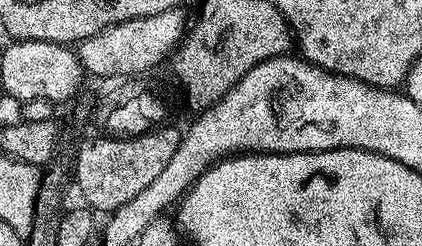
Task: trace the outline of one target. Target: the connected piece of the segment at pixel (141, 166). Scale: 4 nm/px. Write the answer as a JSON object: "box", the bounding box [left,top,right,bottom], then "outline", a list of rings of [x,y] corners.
{"box":[74,127,181,215],"outline":[[[152,127],[136,137],[111,137],[99,135],[93,141],[85,140],[77,152],[74,185],[84,196],[83,204],[93,211],[107,215],[113,213],[122,203],[130,203],[134,195],[146,191],[158,174],[170,163],[174,151],[180,146],[181,130]]]}

